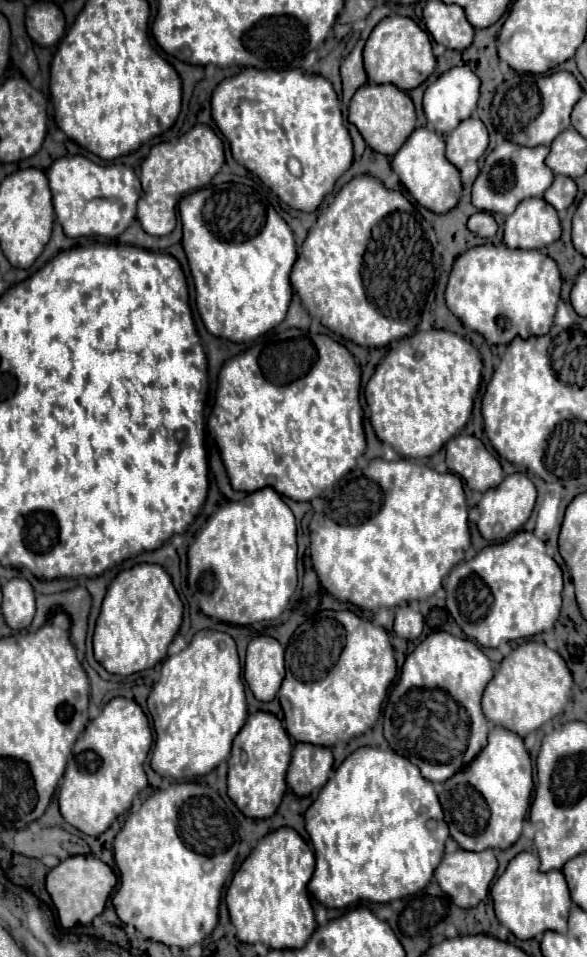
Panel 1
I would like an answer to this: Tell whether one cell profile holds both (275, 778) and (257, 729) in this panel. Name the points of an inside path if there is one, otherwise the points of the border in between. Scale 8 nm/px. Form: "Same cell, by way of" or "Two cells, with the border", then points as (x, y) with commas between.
Same cell, by way of (250, 755)

